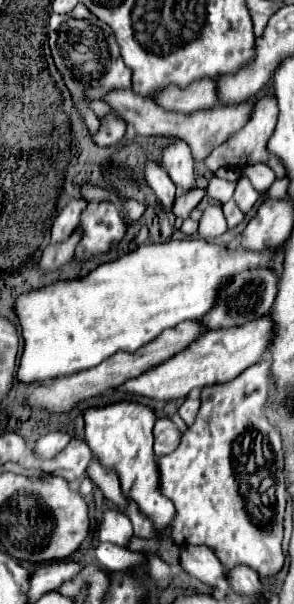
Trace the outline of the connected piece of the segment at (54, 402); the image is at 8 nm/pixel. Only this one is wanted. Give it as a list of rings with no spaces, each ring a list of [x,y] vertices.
[[[186,320],[182,324],[178,324],[178,328],[172,328],[170,332],[162,332],[162,336],[158,336],[158,340],[154,340],[154,344],[146,344],[146,348],[138,348],[138,352],[118,352],[118,356],[110,356],[110,360],[104,360],[102,364],[90,368],[90,370],[82,370],[70,376],[62,376],[56,378],[48,384],[42,384],[38,388],[32,390],[28,404],[36,406],[36,408],[44,408],[48,412],[70,412],[80,400],[86,400],[90,396],[98,396],[110,388],[118,388],[124,382],[138,378],[140,374],[144,374],[146,370],[166,362],[168,358],[180,354],[182,350],[186,350],[192,342],[196,342],[202,334],[206,332],[206,326],[198,320]]]

